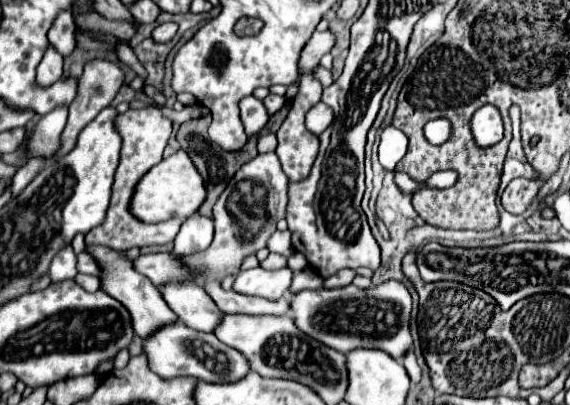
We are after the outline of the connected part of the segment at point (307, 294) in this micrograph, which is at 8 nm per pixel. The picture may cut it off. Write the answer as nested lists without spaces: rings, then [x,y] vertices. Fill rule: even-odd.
[[[387,279],[369,289],[357,289],[355,285],[341,289],[305,289],[291,297],[291,315],[305,335],[345,355],[353,349],[381,349],[397,361],[401,361],[405,353],[413,349],[409,329],[411,307],[413,299],[409,289],[397,279]]]

